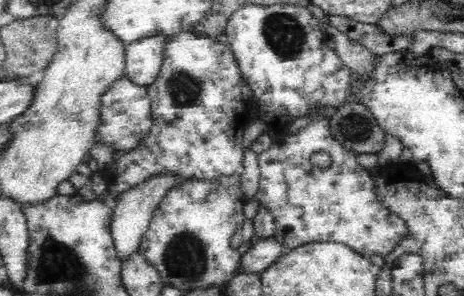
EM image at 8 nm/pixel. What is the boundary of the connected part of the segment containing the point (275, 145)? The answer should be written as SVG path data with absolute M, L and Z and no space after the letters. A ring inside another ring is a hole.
M313 99L308 103L303 116L306 119L306 125L300 128L298 133L284 135L282 143L280 139L272 139L269 149L257 153L260 177L255 199L271 209L275 218L274 235L289 249L306 243L330 241L346 243L358 252L365 253L366 257L369 257L370 253L384 255L392 251L396 245L410 236L411 227L408 221L396 211L383 207L374 197L372 193L373 172L360 169L355 160L356 153L344 149L340 142L336 141L330 129L332 116L326 113L326 104L320 102L320 99ZM316 151L330 154L332 159L330 167L314 167L310 162L310 157Z

